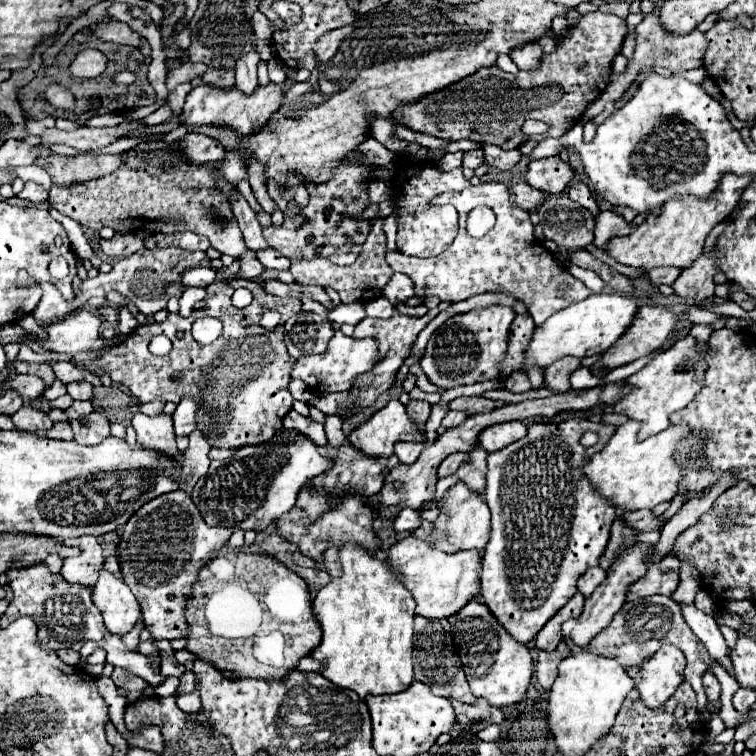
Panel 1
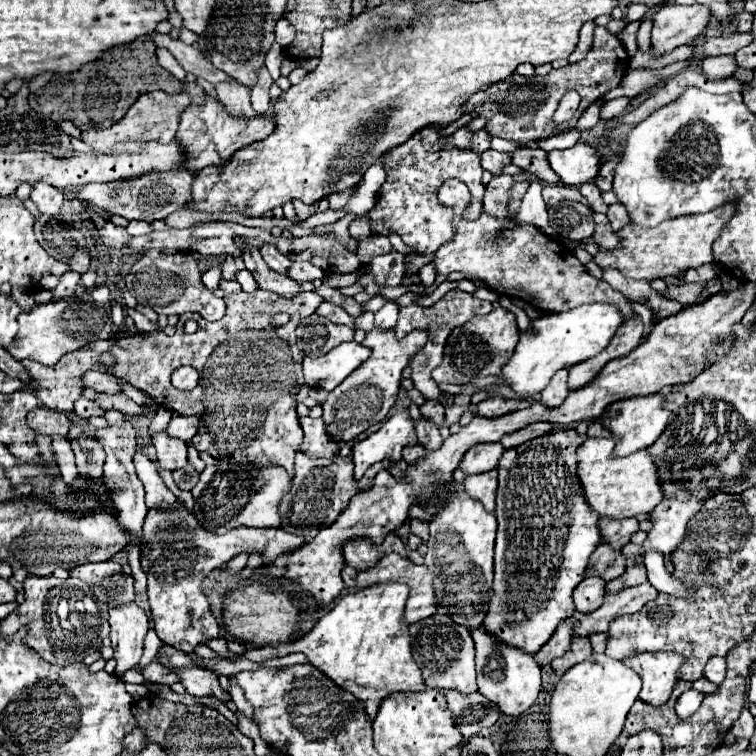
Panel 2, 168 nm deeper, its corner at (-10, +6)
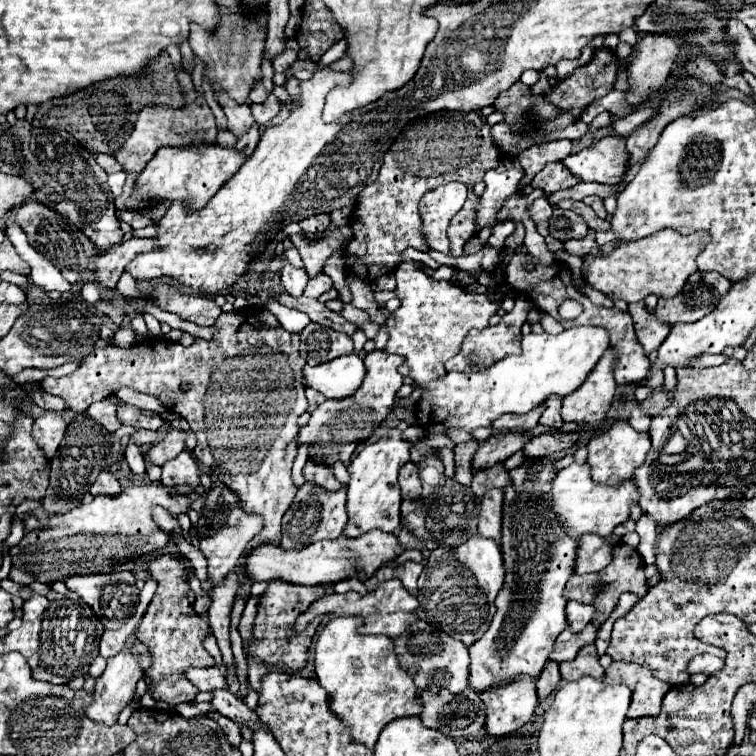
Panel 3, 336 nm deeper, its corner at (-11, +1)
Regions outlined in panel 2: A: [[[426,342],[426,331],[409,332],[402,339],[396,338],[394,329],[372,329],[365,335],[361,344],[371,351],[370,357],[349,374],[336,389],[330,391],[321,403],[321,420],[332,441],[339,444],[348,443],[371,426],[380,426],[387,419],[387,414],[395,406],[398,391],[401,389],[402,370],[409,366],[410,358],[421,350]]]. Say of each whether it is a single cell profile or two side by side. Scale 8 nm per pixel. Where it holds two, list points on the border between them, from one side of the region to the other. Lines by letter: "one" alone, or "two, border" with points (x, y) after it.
A: one

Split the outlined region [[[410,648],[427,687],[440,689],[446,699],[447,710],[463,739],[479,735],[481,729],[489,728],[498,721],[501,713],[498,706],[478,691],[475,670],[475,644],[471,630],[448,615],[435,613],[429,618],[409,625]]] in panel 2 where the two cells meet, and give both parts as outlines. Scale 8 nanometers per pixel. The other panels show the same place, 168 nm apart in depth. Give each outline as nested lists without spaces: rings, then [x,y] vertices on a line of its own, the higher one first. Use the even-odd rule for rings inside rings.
[[[435,613],[429,618],[409,625],[410,648],[427,687],[449,689],[470,694],[478,691],[475,670],[475,644],[471,630],[448,615]]]
[[[449,689],[441,691],[444,693],[446,707],[452,715],[454,725],[462,733],[464,740],[479,735],[481,729],[489,728],[501,716],[498,706],[480,692],[462,694]]]

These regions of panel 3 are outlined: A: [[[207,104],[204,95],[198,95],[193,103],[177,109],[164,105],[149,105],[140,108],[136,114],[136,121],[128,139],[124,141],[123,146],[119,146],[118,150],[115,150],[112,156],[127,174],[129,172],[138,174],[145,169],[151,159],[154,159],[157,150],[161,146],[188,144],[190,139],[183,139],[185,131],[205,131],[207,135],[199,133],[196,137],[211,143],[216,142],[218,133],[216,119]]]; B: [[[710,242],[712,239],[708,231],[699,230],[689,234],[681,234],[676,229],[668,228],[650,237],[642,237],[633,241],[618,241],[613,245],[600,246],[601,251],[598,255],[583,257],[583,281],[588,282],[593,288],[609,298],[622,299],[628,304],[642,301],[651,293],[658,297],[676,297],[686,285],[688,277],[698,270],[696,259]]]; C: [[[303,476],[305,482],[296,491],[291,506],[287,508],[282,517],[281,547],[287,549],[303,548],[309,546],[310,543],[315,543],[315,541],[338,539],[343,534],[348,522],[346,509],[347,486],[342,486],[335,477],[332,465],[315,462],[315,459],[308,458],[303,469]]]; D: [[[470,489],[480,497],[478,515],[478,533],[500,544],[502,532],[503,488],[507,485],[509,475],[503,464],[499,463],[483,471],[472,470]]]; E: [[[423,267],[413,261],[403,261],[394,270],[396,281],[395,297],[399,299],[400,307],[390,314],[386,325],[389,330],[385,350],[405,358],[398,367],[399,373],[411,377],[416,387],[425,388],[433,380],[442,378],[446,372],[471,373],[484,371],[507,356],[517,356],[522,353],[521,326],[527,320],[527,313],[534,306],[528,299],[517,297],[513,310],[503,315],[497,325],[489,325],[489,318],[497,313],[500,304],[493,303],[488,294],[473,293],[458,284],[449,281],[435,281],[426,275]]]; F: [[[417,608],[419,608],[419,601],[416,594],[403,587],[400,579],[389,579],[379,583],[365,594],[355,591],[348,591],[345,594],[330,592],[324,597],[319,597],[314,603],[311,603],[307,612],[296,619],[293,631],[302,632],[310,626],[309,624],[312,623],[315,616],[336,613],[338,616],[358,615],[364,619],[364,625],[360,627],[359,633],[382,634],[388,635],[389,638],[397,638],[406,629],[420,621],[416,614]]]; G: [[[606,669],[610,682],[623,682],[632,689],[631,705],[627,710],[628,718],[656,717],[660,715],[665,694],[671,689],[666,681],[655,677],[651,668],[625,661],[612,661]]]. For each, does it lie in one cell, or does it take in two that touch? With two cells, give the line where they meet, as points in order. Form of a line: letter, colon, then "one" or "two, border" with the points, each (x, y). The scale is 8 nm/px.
A: one
B: one
C: two, border (305, 480), (315, 482), (329, 491), (341, 486)
D: two, border (502, 489), (490, 486), (479, 496)
E: two, border (489, 325), (479, 329), (473, 327), (464, 336), (457, 352), (444, 363), (446, 371)
F: one
G: one

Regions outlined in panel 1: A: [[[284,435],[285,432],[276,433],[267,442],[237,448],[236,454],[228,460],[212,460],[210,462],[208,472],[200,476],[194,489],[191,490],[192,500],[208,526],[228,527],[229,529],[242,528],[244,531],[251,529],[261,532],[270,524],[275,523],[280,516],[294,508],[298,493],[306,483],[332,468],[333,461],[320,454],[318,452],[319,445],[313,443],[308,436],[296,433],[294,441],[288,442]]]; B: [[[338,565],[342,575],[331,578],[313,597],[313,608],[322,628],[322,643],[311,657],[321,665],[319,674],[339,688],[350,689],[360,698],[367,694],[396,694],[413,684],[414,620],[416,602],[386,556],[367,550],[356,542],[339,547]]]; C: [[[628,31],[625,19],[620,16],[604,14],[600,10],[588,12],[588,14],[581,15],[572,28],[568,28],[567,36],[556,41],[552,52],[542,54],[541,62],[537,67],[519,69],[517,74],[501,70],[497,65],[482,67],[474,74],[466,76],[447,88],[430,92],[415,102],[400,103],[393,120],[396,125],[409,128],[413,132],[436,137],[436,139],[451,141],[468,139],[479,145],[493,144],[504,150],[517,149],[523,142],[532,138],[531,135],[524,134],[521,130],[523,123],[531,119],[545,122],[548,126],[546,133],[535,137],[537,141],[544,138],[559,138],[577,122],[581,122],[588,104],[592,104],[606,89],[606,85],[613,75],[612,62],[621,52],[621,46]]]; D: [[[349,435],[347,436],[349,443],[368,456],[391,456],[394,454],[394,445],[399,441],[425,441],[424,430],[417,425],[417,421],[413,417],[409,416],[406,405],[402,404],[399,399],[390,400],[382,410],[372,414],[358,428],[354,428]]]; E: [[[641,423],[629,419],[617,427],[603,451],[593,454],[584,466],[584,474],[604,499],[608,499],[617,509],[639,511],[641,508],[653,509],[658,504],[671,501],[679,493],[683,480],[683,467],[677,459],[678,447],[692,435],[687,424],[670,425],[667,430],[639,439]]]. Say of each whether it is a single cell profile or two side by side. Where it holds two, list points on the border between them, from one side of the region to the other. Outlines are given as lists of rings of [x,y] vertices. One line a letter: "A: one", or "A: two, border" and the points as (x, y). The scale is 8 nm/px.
A: one
B: one
C: one
D: one
E: one

